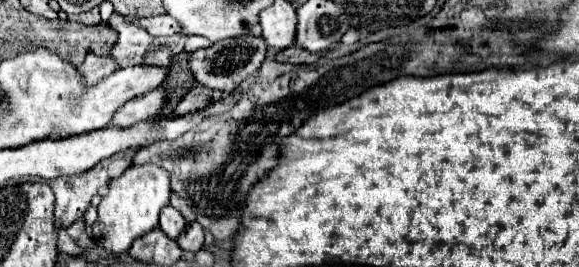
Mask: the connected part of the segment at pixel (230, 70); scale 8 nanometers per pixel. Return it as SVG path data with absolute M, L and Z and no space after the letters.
M240 35L240 37L218 41L208 49L194 51L192 59L190 59L190 69L196 77L196 83L230 93L236 87L240 87L248 77L258 73L262 61L266 59L266 51L268 51L268 47L266 47L266 41L262 37Z

